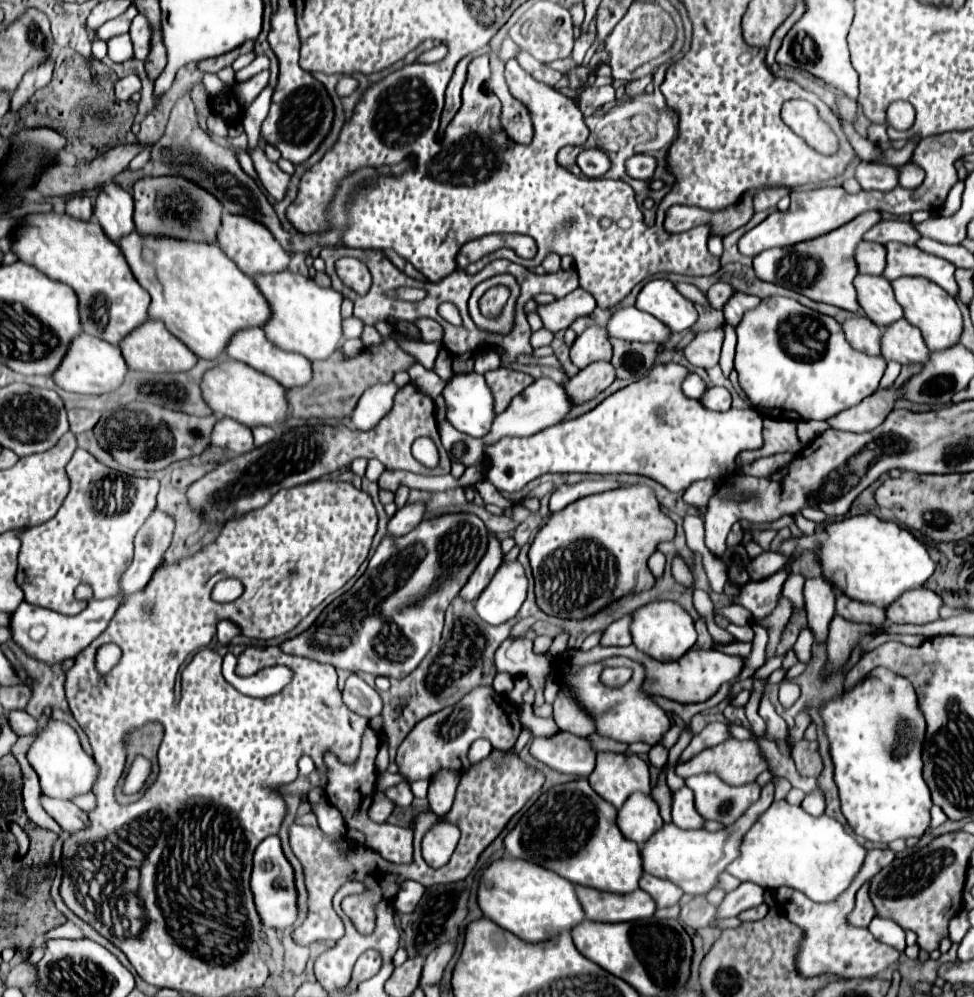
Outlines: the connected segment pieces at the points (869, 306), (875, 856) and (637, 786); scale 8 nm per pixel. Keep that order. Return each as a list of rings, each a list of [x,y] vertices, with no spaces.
[[[858,275],[856,291],[858,291],[860,307],[866,311],[870,321],[880,325],[880,329],[884,329],[904,317],[904,309],[896,301],[892,283],[888,279]]]
[[[872,849],[860,869],[860,873],[854,877],[850,889],[840,895],[840,901],[832,905],[820,905],[810,901],[804,893],[792,889],[792,887],[780,887],[776,897],[778,903],[782,905],[786,917],[802,929],[802,939],[798,943],[798,953],[796,953],[796,971],[800,977],[816,977],[816,975],[838,975],[838,977],[874,977],[882,971],[886,971],[890,965],[894,965],[900,957],[896,949],[890,945],[880,943],[874,939],[874,935],[866,927],[854,927],[848,921],[848,915],[854,909],[854,895],[856,891],[870,881],[880,869],[890,865],[894,861],[894,853],[890,849]]]
[[[600,753],[596,757],[596,769],[588,777],[592,789],[612,803],[616,809],[624,805],[624,801],[640,791],[644,795],[652,793],[650,787],[650,771],[648,763],[638,755],[614,755]]]

